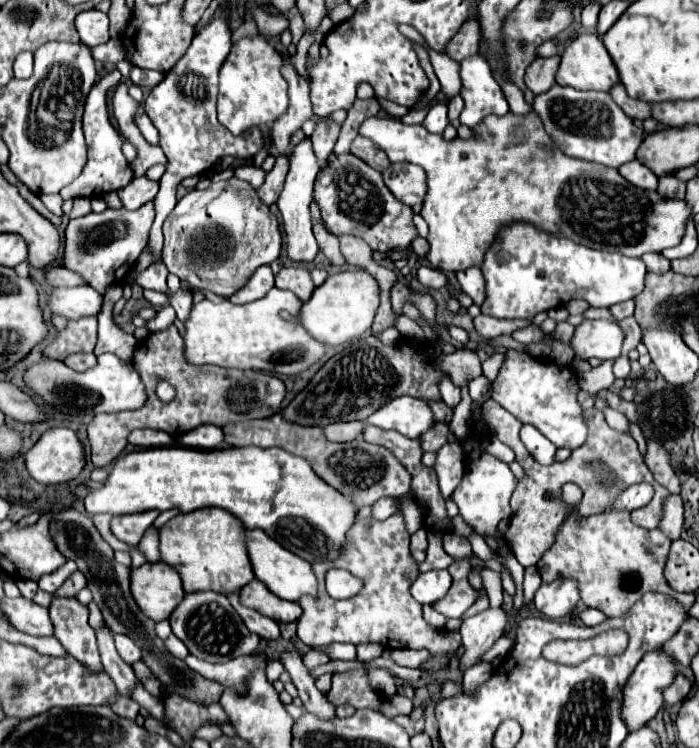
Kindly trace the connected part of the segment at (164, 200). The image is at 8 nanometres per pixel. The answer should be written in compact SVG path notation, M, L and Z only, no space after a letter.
M219 16L209 26L205 26L191 42L185 56L165 74L165 78L151 90L145 100L145 112L159 130L161 150L167 156L167 172L159 180L161 188L155 196L155 222L149 234L149 250L155 262L161 260L163 234L161 226L165 218L177 204L175 192L183 178L205 174L211 170L223 156L237 156L241 160L251 160L263 148L263 136L259 128L251 128L241 136L233 136L223 124L217 120L217 94L219 94L219 68L223 60L231 52L231 32L227 28L227 20Z

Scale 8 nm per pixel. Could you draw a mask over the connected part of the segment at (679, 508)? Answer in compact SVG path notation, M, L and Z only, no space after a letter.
M667 496L663 502L663 518L659 522L659 530L669 540L677 540L683 528L683 500L681 496Z

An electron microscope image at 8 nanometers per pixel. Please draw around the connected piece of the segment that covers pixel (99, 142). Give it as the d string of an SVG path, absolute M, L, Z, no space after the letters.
M113 70L109 72L107 76L103 76L89 92L87 96L87 104L85 104L85 114L83 114L83 132L85 132L85 140L87 140L87 148L89 148L89 154L87 154L87 164L83 168L83 172L71 182L67 184L63 190L61 190L61 196L63 200L67 198L75 198L75 196L87 196L87 198L93 198L93 196L101 196L101 194L107 194L107 192L113 192L113 190L121 190L125 188L131 180L133 180L133 170L129 166L129 162L125 160L123 156L123 138L121 134L115 130L115 126L111 124L111 118L109 118L109 108L107 108L107 92L117 86L121 82L121 74L119 70Z

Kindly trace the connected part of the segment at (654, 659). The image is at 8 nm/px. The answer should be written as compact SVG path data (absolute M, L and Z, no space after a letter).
M663 648L651 650L641 658L641 662L637 664L635 672L631 674L623 690L623 720L631 732L645 726L663 708L663 688L671 686L677 674L681 674L677 660Z

